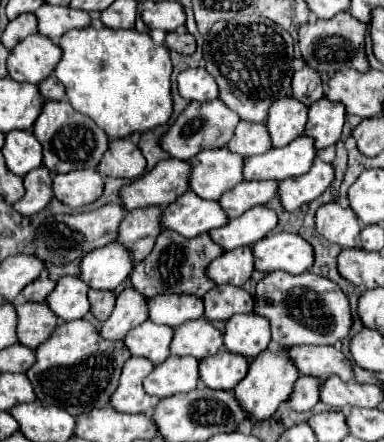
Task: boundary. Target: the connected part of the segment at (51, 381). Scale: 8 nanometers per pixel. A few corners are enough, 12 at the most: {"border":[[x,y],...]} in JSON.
{"border":[[88,320],[58,324],[26,376],[72,416],[108,406],[120,340]]}

